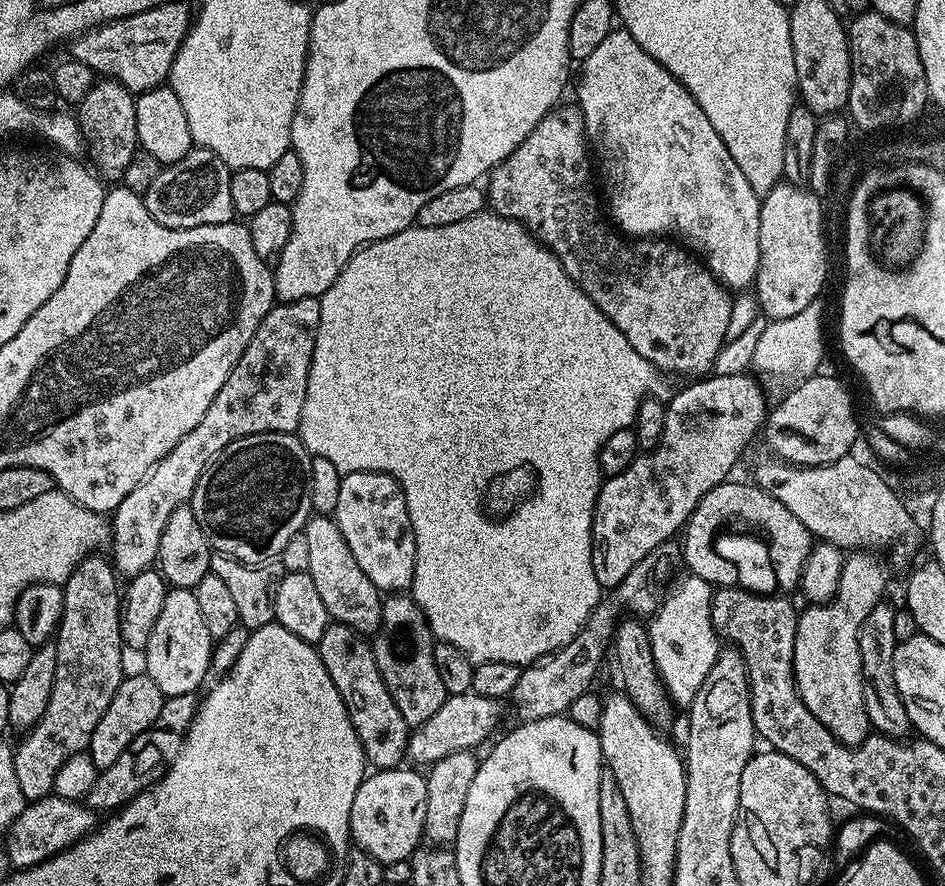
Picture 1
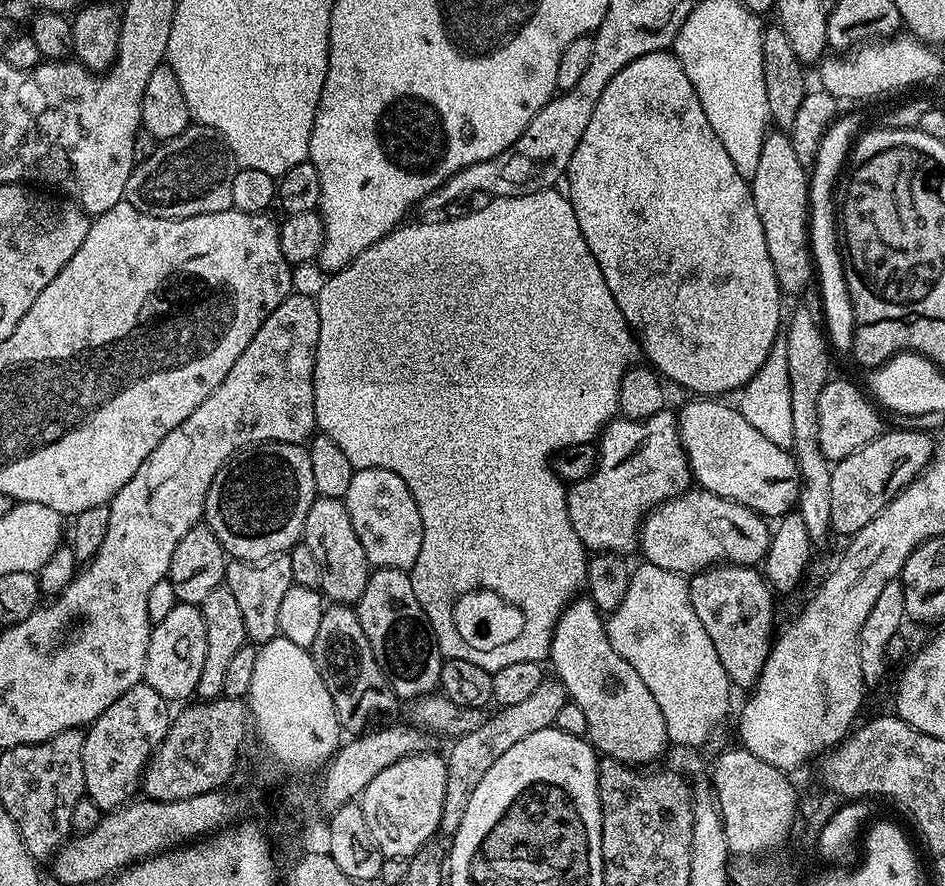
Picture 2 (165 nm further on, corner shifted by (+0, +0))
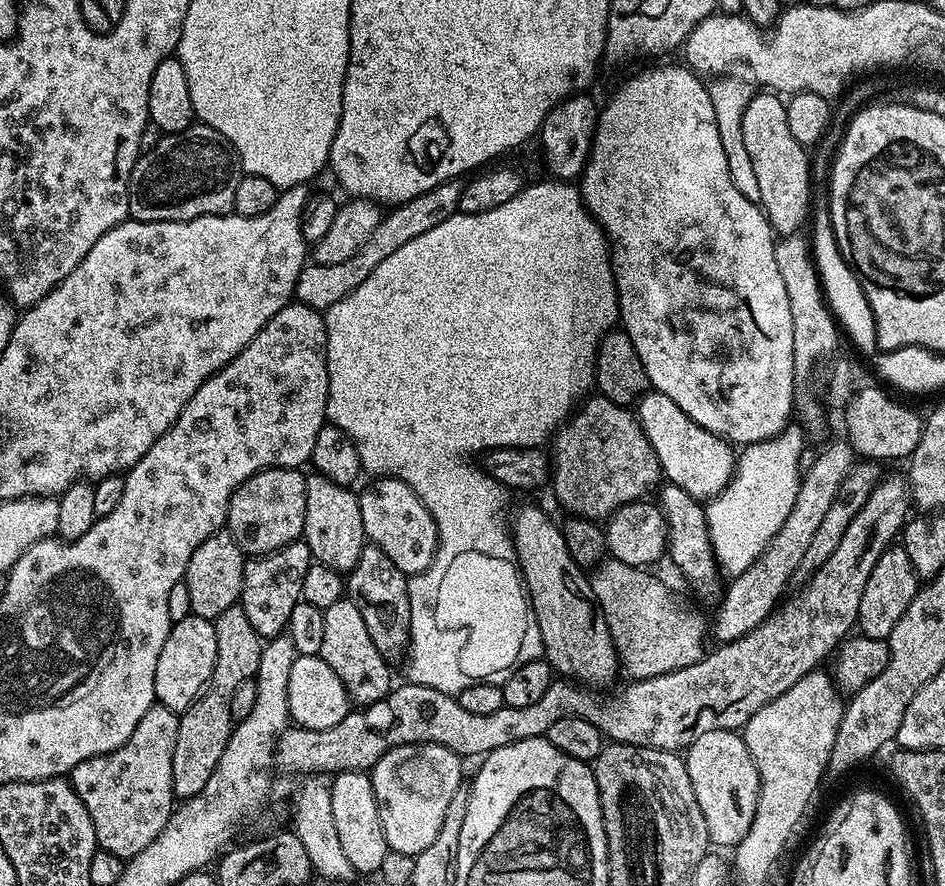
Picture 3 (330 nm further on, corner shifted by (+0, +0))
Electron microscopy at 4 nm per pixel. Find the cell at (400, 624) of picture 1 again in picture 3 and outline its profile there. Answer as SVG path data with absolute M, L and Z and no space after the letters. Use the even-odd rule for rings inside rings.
M366 546L362 554L358 554L358 562L346 576L346 592L358 606L358 614L362 614L362 622L366 622L366 630L373 640L374 646L384 655L385 660L395 661L395 656L405 655L409 647L408 626L410 624L410 600L408 598L409 577L405 576L380 548Z

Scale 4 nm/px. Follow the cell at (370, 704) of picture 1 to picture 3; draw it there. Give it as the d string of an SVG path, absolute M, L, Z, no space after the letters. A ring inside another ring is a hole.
M350 598L334 602L334 606L324 609L324 624L322 650L320 657L338 674L342 686L348 691L349 701L353 705L363 706L378 702L388 695L394 687L389 661L374 646L370 634L366 630L366 622L362 622L362 614L358 614L358 606Z

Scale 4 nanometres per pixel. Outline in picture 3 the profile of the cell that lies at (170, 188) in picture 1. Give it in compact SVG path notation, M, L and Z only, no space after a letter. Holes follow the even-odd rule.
M193 122L186 130L161 135L158 146L154 146L154 150L140 153L140 157L136 160L136 165L130 174L130 182L128 183L129 217L134 220L141 220L142 222L178 222L179 220L193 220L194 218L202 218L203 216L222 216L231 213L234 209L234 194L238 191L238 182L241 175L240 157L232 149L232 144L226 142L226 138L222 138L222 134L218 134L218 130L214 130L210 126L199 122Z

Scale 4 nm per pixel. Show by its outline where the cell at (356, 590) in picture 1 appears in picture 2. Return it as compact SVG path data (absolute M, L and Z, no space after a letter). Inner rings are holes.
M316 497L310 506L310 514L306 514L302 543L310 546L318 561L318 570L322 570L319 591L333 604L355 605L362 598L362 590L366 590L370 565L362 542L358 542L358 534L354 534L354 525L343 500Z

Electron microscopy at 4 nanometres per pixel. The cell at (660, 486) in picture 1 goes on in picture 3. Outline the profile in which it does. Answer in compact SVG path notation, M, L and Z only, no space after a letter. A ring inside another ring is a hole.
M592 394L587 397L569 415L568 419L560 425L558 431L555 433L554 439L551 441L552 448L550 447L550 488L556 491L556 500L565 508L565 513L571 514L573 516L581 516L583 520L594 520L597 522L607 521L608 517L612 513L616 512L623 504L628 504L632 500L638 500L647 497L647 492L657 487L661 483L662 473L660 470L660 463L658 458L654 454L654 450L650 446L650 442L646 438L646 434L642 430L639 420L636 419L635 415L625 405L615 404L610 402L604 396L599 394Z

